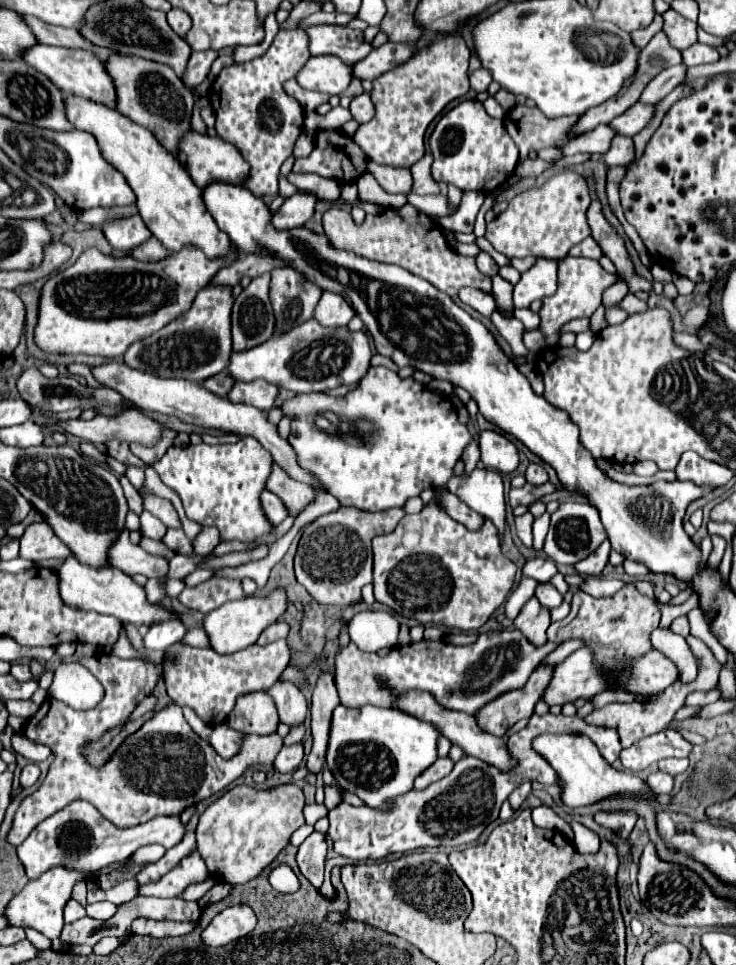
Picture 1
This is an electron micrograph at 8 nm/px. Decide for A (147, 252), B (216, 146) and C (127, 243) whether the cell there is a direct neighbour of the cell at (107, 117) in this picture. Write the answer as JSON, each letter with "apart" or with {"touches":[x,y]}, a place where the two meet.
{"A":{"touches":[160,242]},"B":{"touches":[188,173]},"C":{"touches":[144,223]}}

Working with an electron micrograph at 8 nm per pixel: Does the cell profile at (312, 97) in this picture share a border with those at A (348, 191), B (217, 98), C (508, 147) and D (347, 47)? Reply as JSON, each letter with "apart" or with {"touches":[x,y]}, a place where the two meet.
{"A":"apart","B":{"touches":[291,95]},"C":"apart","D":"apart"}

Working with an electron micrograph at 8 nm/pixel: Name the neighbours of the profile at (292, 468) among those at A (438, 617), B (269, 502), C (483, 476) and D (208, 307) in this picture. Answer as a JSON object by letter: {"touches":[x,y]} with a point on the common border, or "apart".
{"A":"apart","B":"apart","C":{"touches":[302,466]},"D":{"touches":[159,376]}}

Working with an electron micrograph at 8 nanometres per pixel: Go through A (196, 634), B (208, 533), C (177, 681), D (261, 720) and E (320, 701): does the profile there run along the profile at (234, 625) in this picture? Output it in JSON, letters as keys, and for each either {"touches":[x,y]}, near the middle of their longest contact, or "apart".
{"A":{"touches":[207,636]},"B":"apart","C":{"touches":[230,652]},"D":"apart","E":"apart"}

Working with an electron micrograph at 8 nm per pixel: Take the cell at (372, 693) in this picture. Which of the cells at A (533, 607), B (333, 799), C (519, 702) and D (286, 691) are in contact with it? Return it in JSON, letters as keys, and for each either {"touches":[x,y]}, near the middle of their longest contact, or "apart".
{"A":{"touches":[527,638]},"B":"apart","C":{"touches":[507,691]},"D":"apart"}

